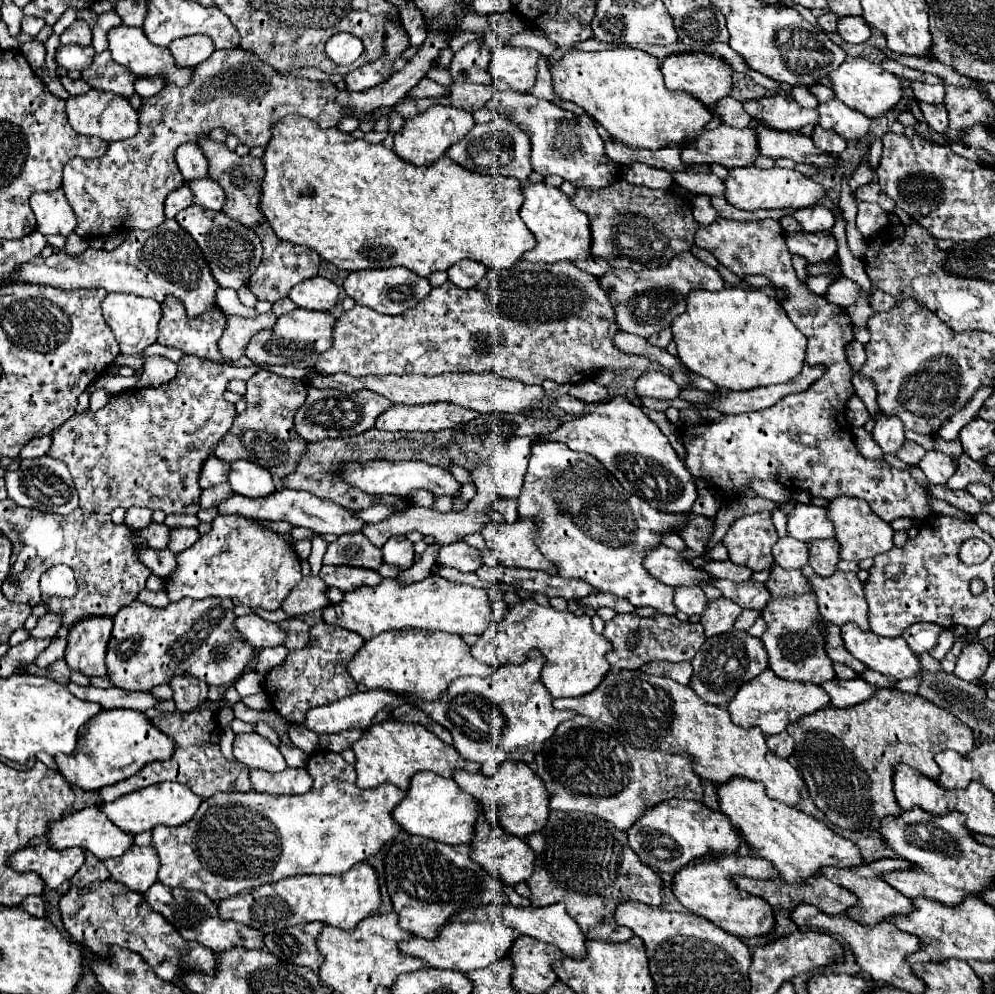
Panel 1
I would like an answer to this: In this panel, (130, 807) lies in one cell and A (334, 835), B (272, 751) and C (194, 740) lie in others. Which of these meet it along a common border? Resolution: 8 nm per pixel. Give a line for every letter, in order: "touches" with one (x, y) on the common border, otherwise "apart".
A: touches (180, 824)
B: apart
C: touches (156, 784)

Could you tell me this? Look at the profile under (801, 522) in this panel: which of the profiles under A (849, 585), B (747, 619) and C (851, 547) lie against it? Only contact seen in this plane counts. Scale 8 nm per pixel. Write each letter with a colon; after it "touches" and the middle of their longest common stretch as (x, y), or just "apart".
A: apart
B: apart
C: touches (831, 520)

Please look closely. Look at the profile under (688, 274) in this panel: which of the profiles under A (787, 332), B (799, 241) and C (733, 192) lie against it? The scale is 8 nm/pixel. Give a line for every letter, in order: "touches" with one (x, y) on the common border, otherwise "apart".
A: touches (686, 299)
B: apart
C: apart

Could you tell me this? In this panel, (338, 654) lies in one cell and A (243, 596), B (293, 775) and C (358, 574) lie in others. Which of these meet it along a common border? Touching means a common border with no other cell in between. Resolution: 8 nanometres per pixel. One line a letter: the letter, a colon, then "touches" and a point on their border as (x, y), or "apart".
A: apart
B: apart
C: apart

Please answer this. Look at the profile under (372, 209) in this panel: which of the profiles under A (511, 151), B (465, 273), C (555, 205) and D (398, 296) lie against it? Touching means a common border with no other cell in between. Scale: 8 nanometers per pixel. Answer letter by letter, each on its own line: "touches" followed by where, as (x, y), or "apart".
A: touches (483, 173)
B: touches (470, 259)
C: touches (525, 223)
D: touches (389, 267)

